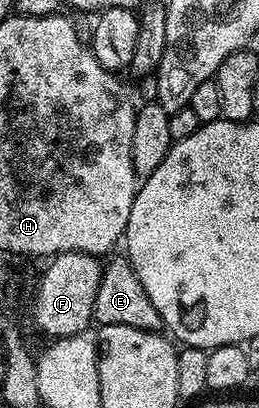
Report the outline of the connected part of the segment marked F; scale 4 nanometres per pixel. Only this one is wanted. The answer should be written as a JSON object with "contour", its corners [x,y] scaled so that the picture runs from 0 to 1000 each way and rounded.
{"contour":[[[255,618],[212,625],[174,652],[185,654],[139,701],[139,733],[124,740],[124,779],[143,804],[185,833],[328,816],[363,789],[363,735],[402,664],[390,635],[367,623]]]}

